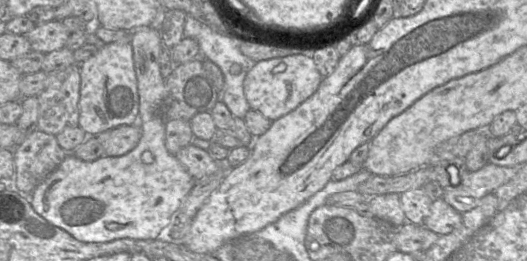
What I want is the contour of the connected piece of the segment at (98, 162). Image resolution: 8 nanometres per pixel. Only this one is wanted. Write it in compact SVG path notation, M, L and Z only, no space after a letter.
M151 27L128 32L131 32L139 98L139 143L124 155L103 156L91 162L68 153L62 163L29 195L35 212L81 242L156 239L196 182L165 144L166 120L161 115L165 79L159 67L160 34L157 28Z

